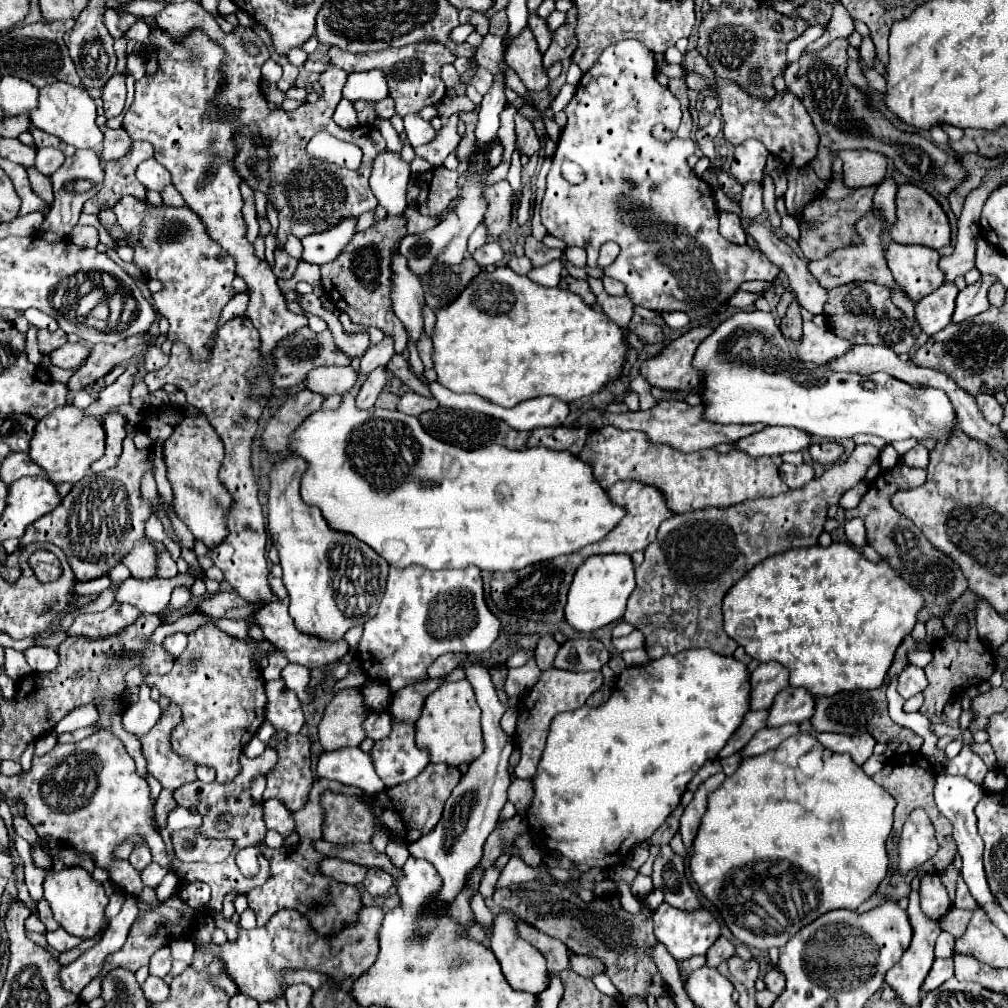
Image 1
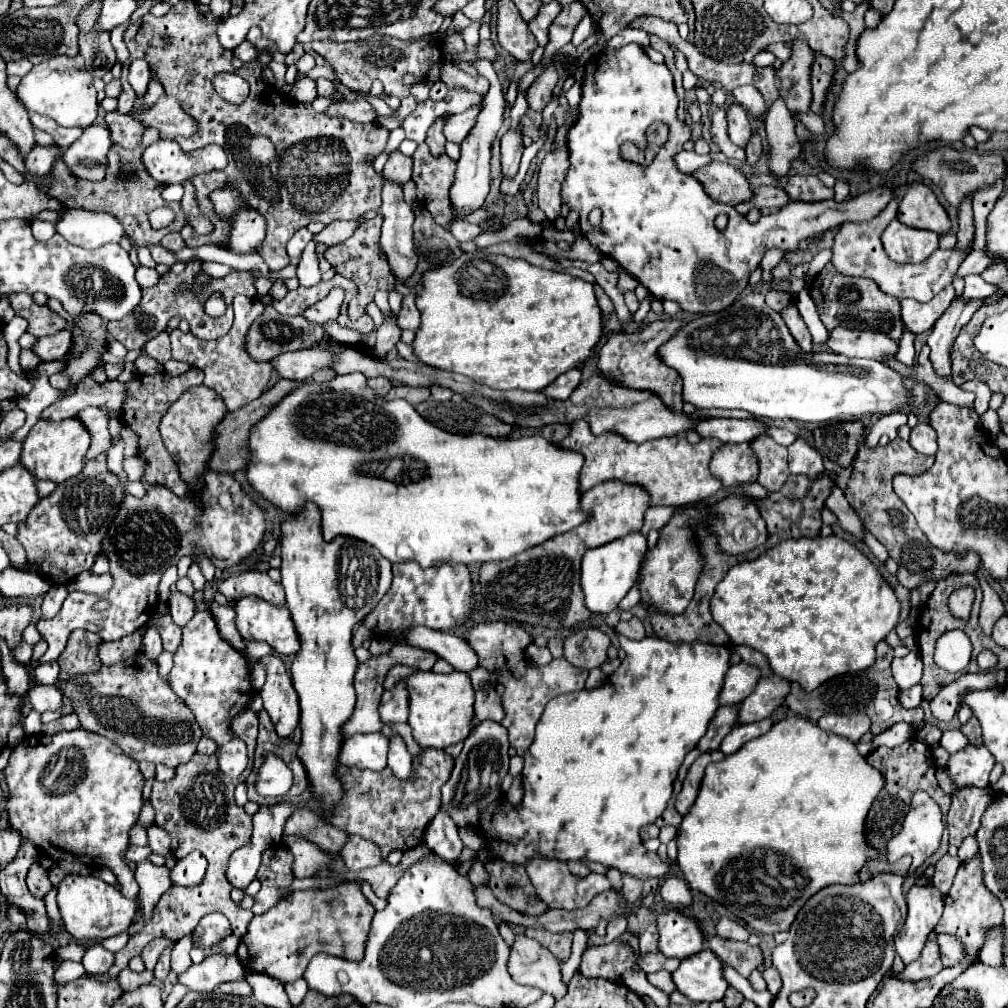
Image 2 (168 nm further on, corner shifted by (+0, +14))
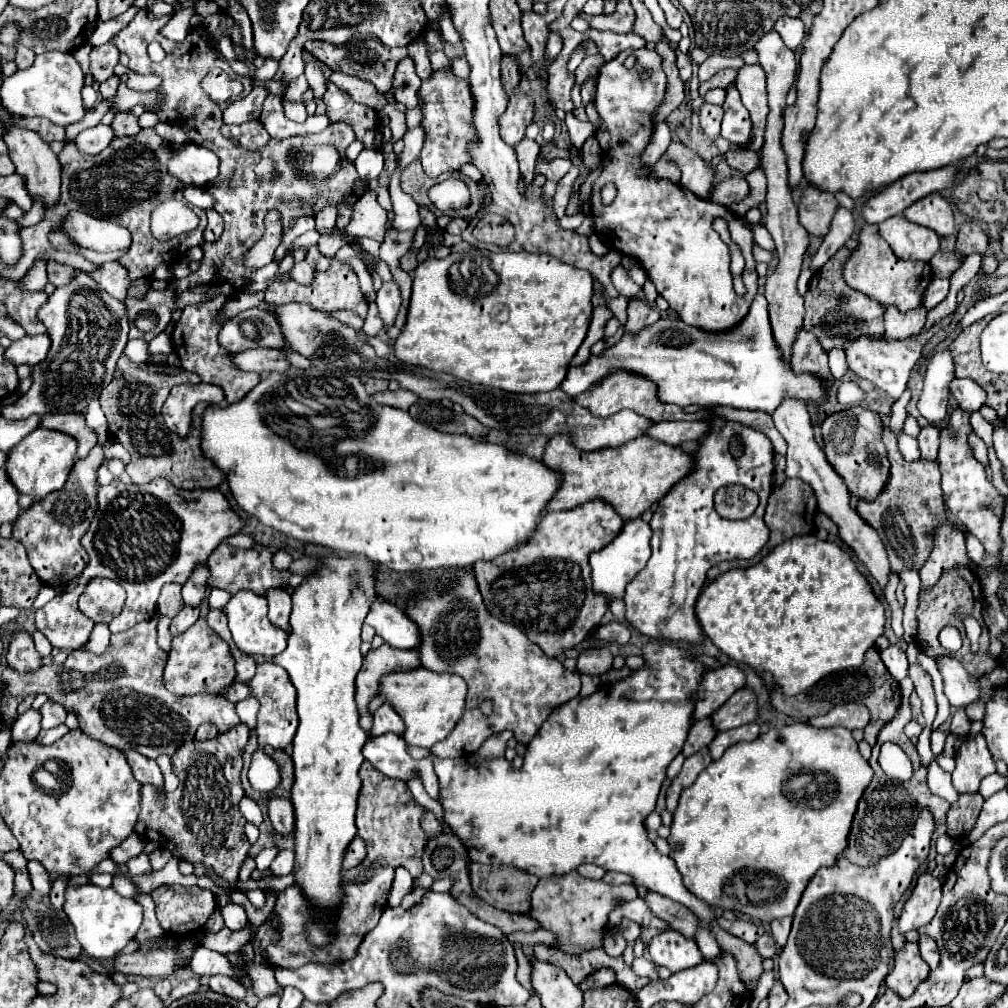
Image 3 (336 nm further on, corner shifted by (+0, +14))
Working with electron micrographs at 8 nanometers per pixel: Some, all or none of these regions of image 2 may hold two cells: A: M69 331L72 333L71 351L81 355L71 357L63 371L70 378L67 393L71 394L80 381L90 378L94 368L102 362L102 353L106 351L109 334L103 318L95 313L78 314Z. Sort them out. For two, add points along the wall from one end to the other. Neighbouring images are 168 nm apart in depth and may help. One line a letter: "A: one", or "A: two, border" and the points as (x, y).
A: one

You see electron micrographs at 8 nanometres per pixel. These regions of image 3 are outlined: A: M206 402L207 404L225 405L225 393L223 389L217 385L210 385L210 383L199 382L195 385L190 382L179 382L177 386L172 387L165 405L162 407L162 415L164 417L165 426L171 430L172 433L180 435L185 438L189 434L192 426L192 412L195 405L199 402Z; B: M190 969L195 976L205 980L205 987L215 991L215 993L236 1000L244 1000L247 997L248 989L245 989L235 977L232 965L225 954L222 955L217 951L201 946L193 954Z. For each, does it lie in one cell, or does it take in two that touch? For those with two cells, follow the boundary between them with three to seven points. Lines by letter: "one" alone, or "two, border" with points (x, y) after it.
A: one
B: two, border (234, 977), (224, 974), (213, 974), (204, 979)

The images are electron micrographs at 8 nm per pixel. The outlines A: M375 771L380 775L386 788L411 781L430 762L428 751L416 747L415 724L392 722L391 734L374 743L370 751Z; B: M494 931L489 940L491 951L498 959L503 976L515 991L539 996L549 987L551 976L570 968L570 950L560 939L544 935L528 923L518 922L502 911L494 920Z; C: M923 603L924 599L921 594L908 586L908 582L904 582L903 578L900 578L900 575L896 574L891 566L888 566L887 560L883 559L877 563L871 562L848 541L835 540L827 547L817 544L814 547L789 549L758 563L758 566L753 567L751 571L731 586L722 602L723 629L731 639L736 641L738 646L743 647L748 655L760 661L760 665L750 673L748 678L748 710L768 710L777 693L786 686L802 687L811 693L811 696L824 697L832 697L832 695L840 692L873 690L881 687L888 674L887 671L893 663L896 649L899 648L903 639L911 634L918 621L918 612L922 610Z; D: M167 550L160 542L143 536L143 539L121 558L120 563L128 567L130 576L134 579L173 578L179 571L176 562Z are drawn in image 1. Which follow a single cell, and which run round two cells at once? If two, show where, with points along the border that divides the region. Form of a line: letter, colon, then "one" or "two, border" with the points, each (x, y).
A: one
B: two, border (517, 921), (516, 931), (524, 940), (537, 949), (545, 960), (547, 970), (552, 975)
C: two, border (760, 663), (776, 661), (787, 672), (788, 685)
D: two, border (156, 542), (157, 560), (157, 577)

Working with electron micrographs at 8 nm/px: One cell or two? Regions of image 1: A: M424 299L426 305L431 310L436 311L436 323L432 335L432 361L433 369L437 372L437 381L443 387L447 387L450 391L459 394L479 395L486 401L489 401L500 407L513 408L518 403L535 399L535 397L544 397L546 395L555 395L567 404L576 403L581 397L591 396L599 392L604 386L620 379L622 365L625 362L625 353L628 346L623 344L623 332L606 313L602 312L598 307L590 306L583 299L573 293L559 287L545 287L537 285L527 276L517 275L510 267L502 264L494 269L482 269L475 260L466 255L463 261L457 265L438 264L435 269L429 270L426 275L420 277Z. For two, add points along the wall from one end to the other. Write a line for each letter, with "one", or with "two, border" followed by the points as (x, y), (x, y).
A: two, border (483, 269), (455, 298), (435, 310)

